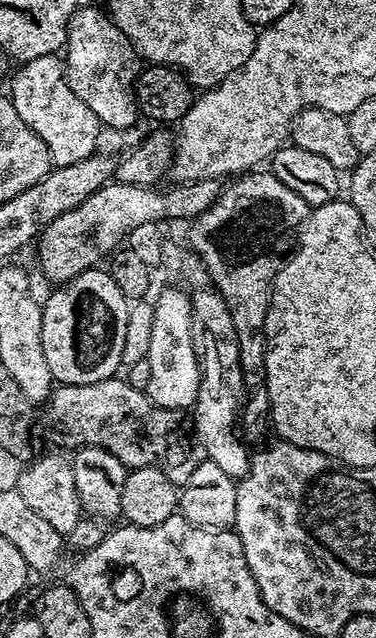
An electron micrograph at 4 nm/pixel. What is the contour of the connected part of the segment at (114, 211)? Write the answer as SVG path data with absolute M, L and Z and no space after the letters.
M188 181L171 186L171 189L157 193L159 190L154 187L145 189L139 185L111 183L88 195L80 207L64 211L60 219L48 223L36 241L38 265L43 275L53 283L71 281L84 270L95 268L101 257L109 258L140 223L192 222L216 203L220 192L218 181Z

